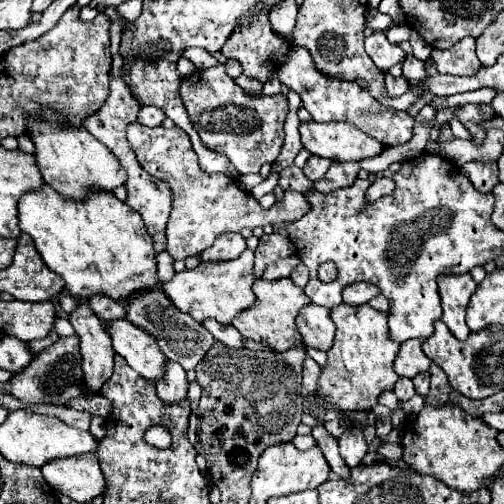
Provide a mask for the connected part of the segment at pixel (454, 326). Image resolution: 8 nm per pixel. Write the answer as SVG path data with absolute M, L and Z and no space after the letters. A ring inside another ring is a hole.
M449 274L437 280L441 304L443 304L443 322L453 332L457 340L467 340L469 328L465 324L465 308L469 304L471 294L475 292L477 284L469 274Z

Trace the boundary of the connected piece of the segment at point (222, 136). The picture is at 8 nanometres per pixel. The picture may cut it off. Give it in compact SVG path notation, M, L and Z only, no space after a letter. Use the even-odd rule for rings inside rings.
M225 64L183 76L179 92L187 114L191 116L205 146L225 154L241 174L259 172L265 162L273 164L277 160L285 138L283 124L289 114L289 102L285 94L249 96L225 72Z

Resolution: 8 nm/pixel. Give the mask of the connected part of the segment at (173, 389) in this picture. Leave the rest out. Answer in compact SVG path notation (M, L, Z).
M167 362L165 364L165 374L163 378L159 378L155 382L157 386L157 394L161 400L167 400L167 404L173 404L173 402L181 402L185 396L187 396L187 388L189 388L189 382L187 382L187 374L185 370L177 364L177 362Z

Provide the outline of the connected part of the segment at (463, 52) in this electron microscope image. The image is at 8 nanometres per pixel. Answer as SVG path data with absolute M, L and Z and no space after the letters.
M467 36L453 44L447 50L433 48L431 50L431 62L437 66L441 74L457 74L457 76L473 76L481 62L475 56L475 38Z

